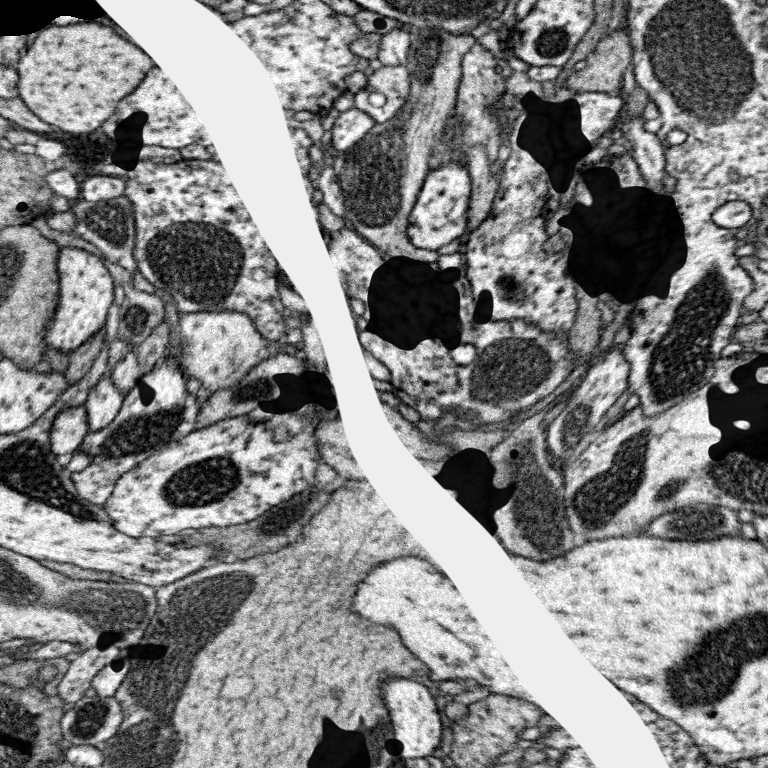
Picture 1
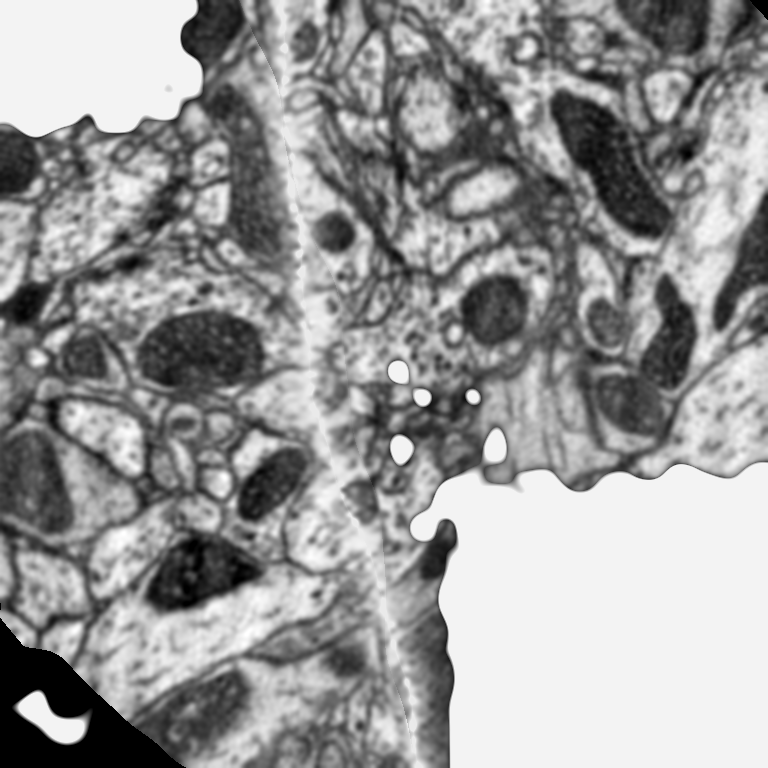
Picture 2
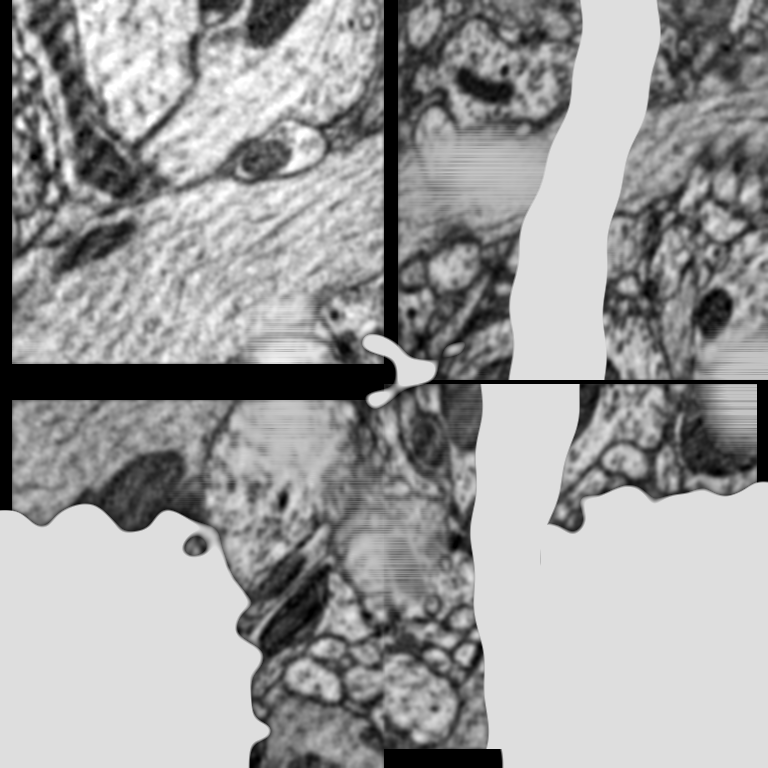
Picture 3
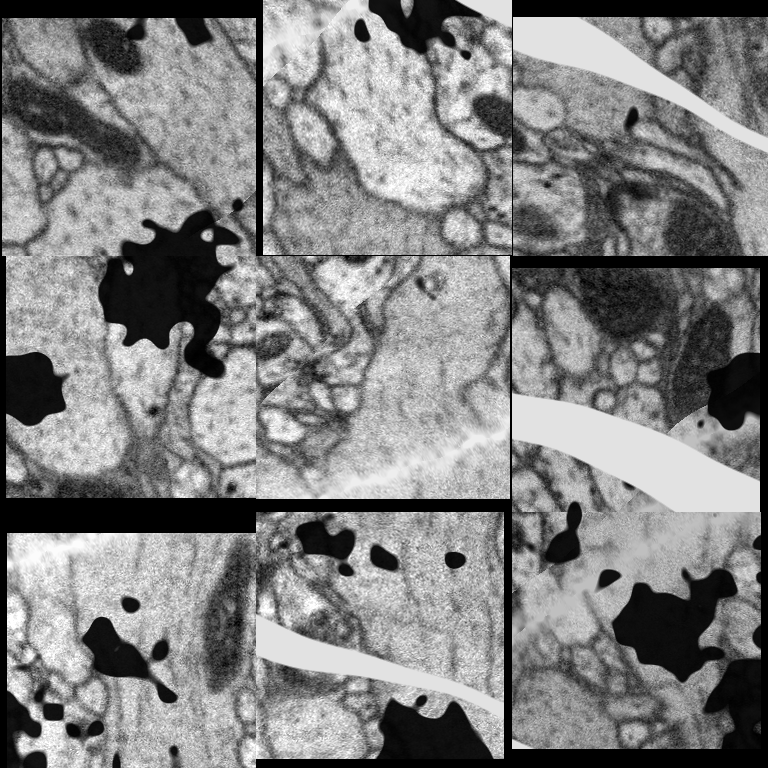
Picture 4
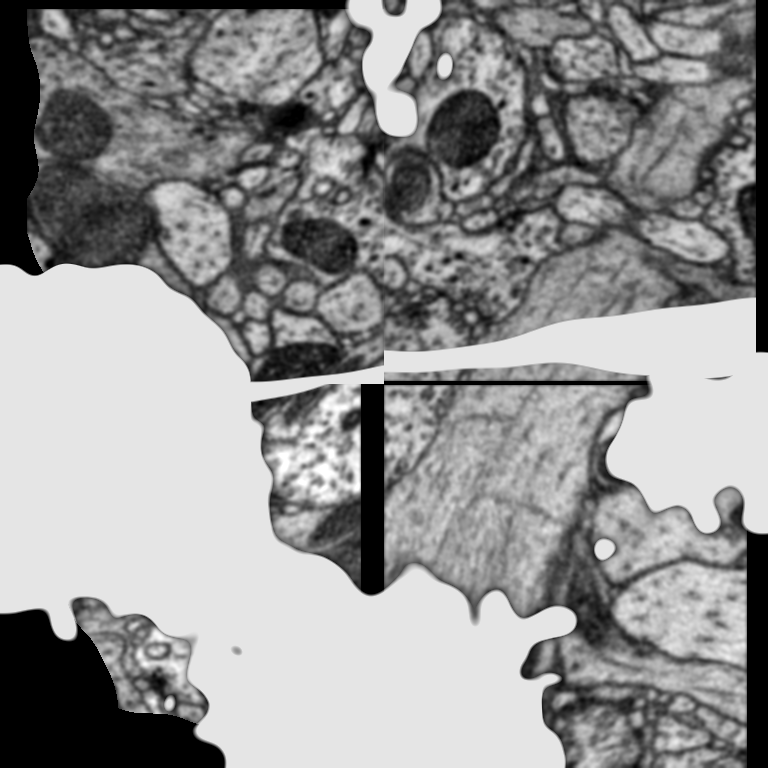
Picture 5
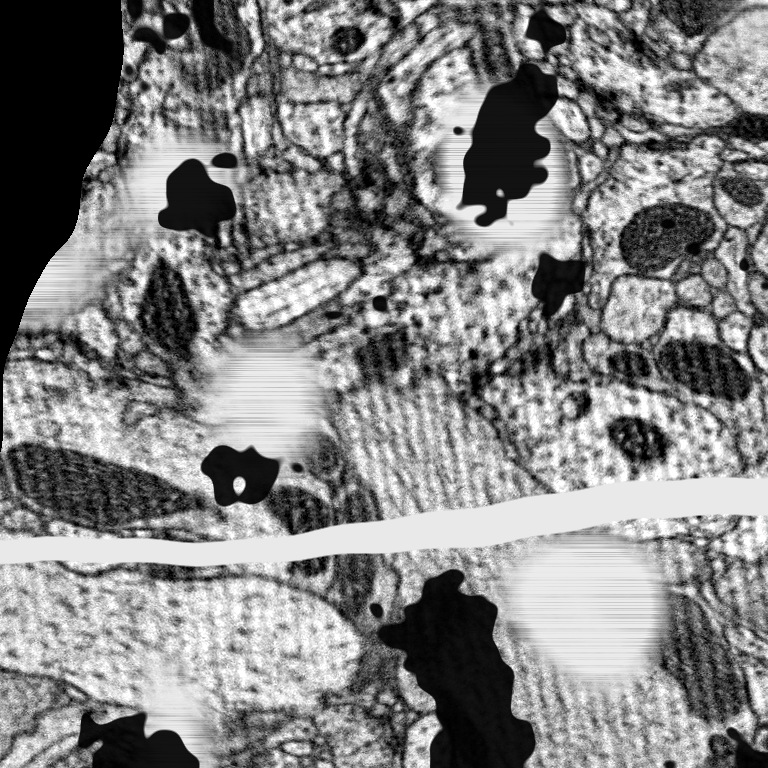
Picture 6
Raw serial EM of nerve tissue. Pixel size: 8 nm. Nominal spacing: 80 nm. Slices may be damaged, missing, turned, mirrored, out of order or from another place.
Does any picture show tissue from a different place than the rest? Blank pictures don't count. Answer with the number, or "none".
4

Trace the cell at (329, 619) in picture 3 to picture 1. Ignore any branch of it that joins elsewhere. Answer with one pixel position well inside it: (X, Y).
(152, 413)

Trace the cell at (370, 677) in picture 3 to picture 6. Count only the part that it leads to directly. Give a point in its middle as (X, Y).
(763, 294)

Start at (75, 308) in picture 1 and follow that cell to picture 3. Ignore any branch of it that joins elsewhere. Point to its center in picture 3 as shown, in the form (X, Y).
(394, 686)

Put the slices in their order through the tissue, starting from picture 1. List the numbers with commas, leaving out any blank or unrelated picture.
1, 2, 6, 5, 3

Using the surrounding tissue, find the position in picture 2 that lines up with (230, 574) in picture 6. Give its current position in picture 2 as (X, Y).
(740, 342)

